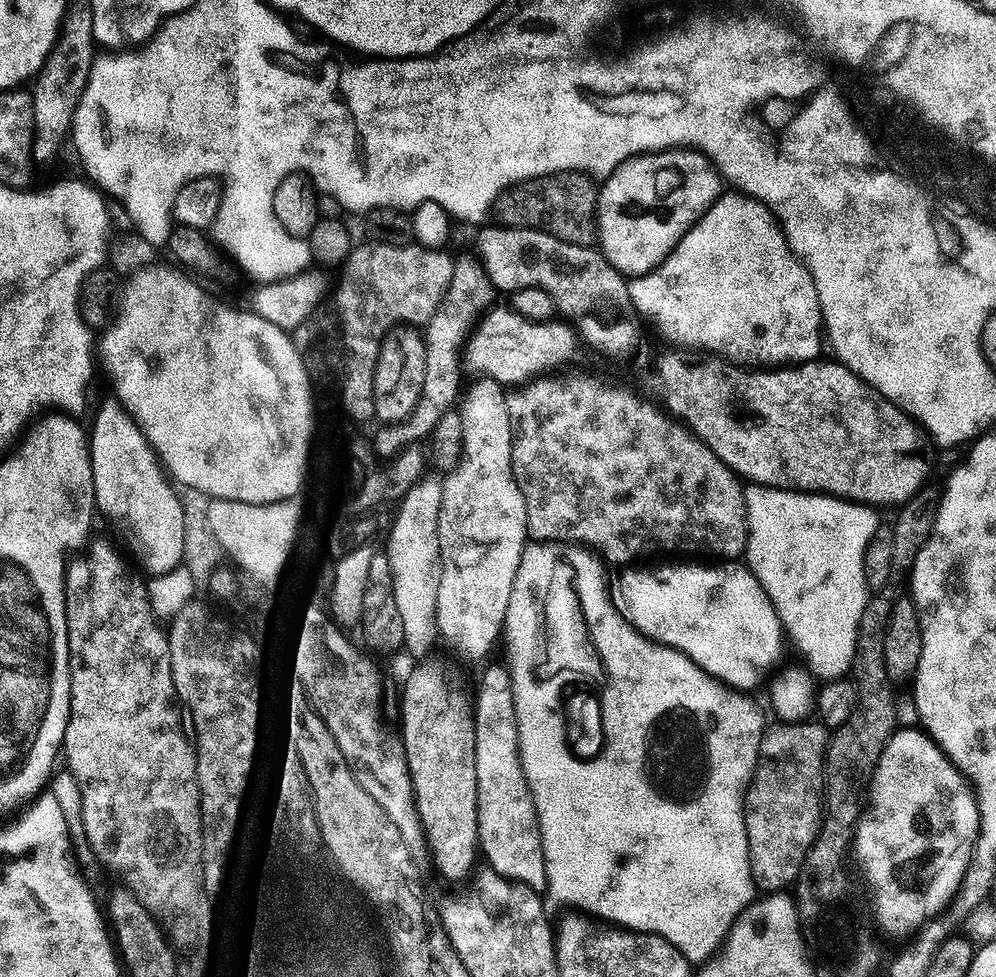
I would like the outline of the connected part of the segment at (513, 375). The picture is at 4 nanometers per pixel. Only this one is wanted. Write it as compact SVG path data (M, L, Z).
M495 307L483 317L475 331L476 364L481 373L499 380L506 386L523 386L545 374L551 373L555 364L568 360L578 345L573 329L567 323L545 322L539 324L522 318L511 307Z

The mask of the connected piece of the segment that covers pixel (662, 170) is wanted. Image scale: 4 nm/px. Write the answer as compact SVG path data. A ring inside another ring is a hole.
M669 148L630 156L608 176L596 193L598 248L625 277L645 276L658 267L678 242L722 194L716 165L691 148Z

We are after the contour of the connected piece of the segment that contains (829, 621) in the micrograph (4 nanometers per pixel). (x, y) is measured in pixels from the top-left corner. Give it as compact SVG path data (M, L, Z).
M749 483L744 489L744 501L748 511L748 544L744 547L743 559L776 607L787 639L796 643L821 681L847 677L856 653L858 622L870 595L864 573L864 555L878 520L868 516L870 508L867 504L854 504L837 496L766 488L763 484Z

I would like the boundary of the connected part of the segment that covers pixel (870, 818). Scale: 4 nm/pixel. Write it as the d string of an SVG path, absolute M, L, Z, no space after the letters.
M901 727L899 730L893 732L890 739L886 742L882 754L878 758L870 781L872 793L869 796L867 793L866 807L861 811L854 833L854 841L856 840L854 858L858 862L864 863L866 878L872 880L872 884L874 885L874 894L876 895L874 911L876 911L876 920L892 936L908 936L915 928L919 928L919 930L923 929L929 921L939 917L949 907L952 901L955 900L956 893L959 891L960 884L963 883L964 875L968 870L967 866L972 861L972 851L976 845L976 835L980 829L976 794L972 791L968 781L964 779L964 775L948 761L948 757L944 755L944 751L932 741L931 736L927 732L921 730L919 727L916 727L917 729L903 728Z

